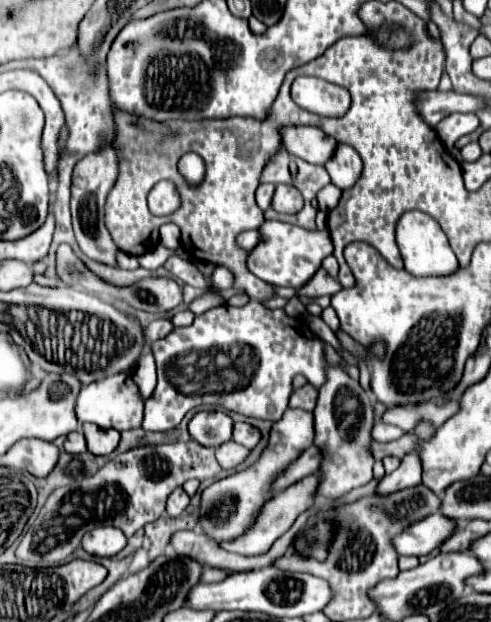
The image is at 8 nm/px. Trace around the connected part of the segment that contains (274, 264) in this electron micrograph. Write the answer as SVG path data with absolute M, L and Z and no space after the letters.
M266 221L260 227L260 243L250 251L248 269L262 281L272 283L276 287L304 287L310 277L320 269L322 259L334 251L332 239L328 231L306 231L298 225L280 223L280 221Z

